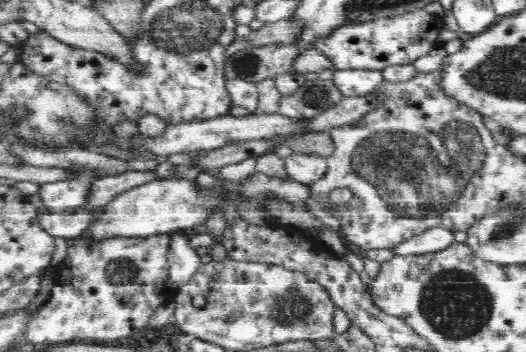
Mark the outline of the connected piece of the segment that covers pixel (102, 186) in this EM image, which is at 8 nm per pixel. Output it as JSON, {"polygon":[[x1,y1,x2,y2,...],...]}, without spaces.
{"polygon":[[133,171,124,175,110,175,109,177,95,178,90,182,90,193,86,206,94,208,96,212,104,207,119,193,128,191,137,185,150,183,156,179,156,171]]}

